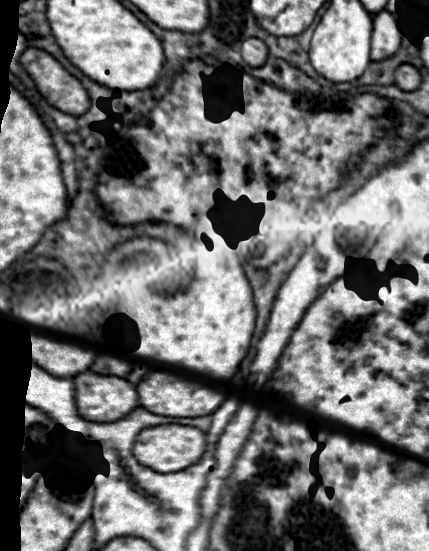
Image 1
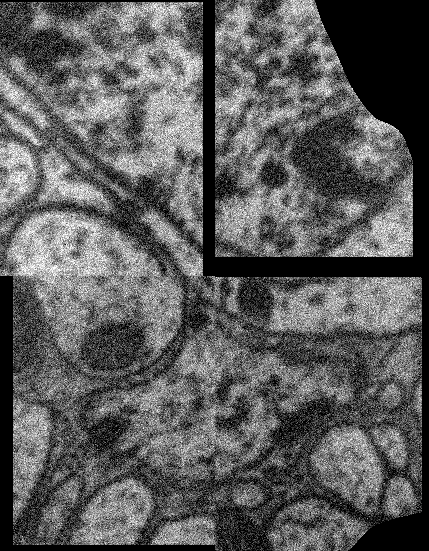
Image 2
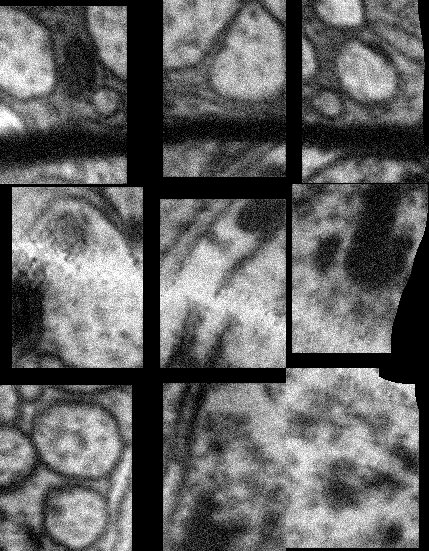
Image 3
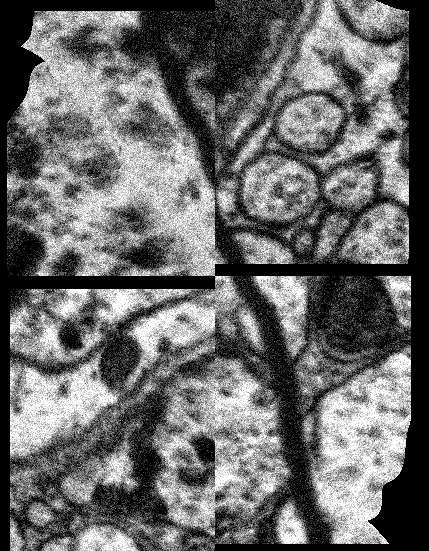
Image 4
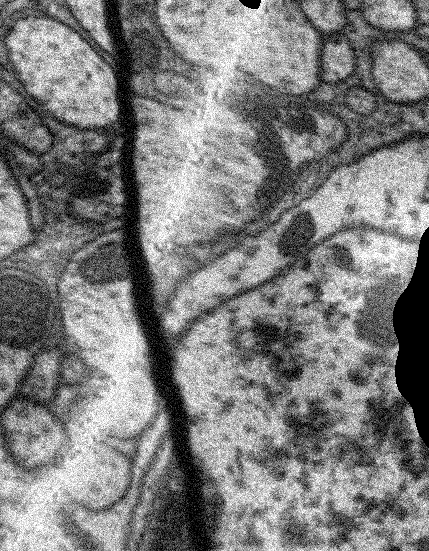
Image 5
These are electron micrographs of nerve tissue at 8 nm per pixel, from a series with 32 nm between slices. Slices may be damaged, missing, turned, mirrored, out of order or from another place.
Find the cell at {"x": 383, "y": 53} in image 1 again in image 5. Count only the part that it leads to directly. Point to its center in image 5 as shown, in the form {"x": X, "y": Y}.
{"x": 338, "y": 57}

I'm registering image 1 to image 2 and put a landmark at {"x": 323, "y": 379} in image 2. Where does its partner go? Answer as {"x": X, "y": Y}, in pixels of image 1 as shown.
{"x": 358, "y": 127}

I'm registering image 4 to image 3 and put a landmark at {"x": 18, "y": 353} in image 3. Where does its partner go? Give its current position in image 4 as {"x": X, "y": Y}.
{"x": 331, "y": 257}

